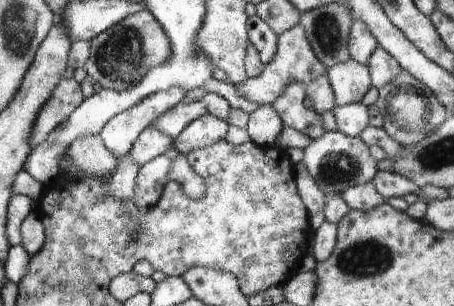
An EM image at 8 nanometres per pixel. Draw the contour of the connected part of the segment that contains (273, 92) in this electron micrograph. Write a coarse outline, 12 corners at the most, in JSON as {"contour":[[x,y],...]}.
{"contour":[[303,25],[278,37],[258,76],[233,86],[253,103],[274,105],[291,81],[326,73]]}

